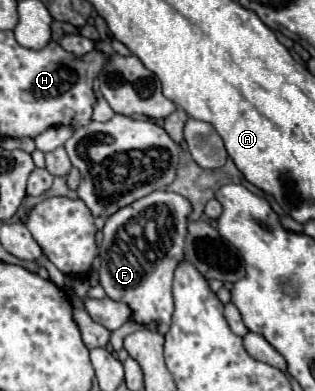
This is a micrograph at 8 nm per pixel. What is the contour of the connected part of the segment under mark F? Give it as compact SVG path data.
M153 191L113 213L103 227L99 283L107 297L123 301L133 309L139 323L157 321L159 333L167 333L173 315L171 283L179 263L185 261L185 237L191 203L171 191Z

